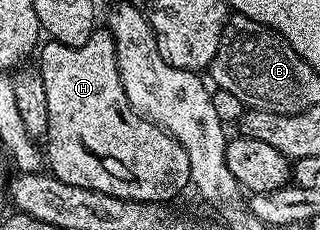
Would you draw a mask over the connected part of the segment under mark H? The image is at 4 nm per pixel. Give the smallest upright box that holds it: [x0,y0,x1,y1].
[39,29,190,204]

